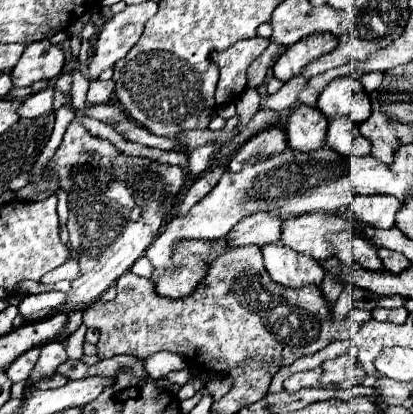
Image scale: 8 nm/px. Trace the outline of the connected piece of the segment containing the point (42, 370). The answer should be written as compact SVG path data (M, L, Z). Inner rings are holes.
M52 342L52 346L44 346L44 350L40 352L36 370L32 370L32 378L28 382L50 378L54 374L54 370L66 360L68 360L68 354L66 354L64 342Z

